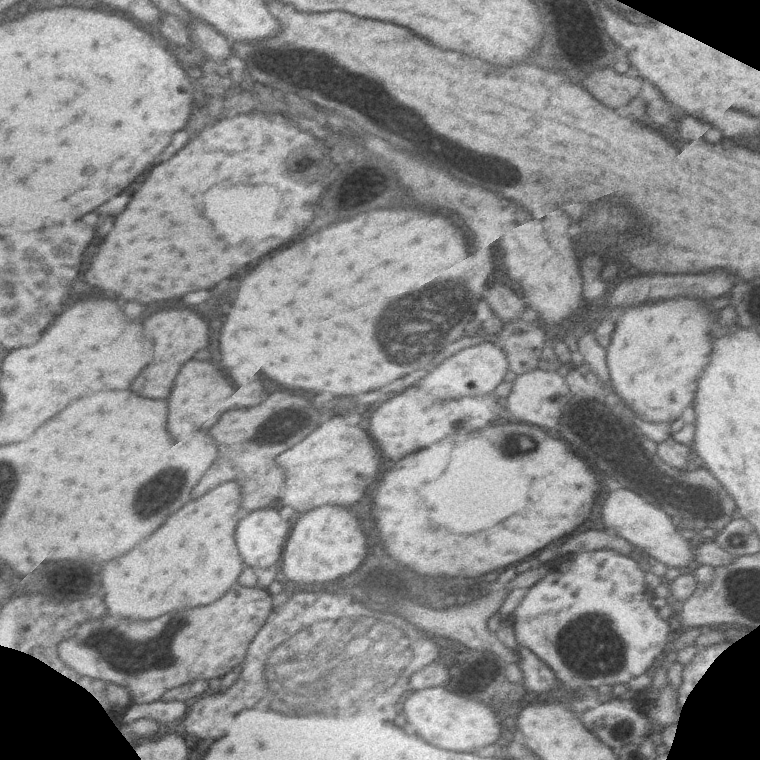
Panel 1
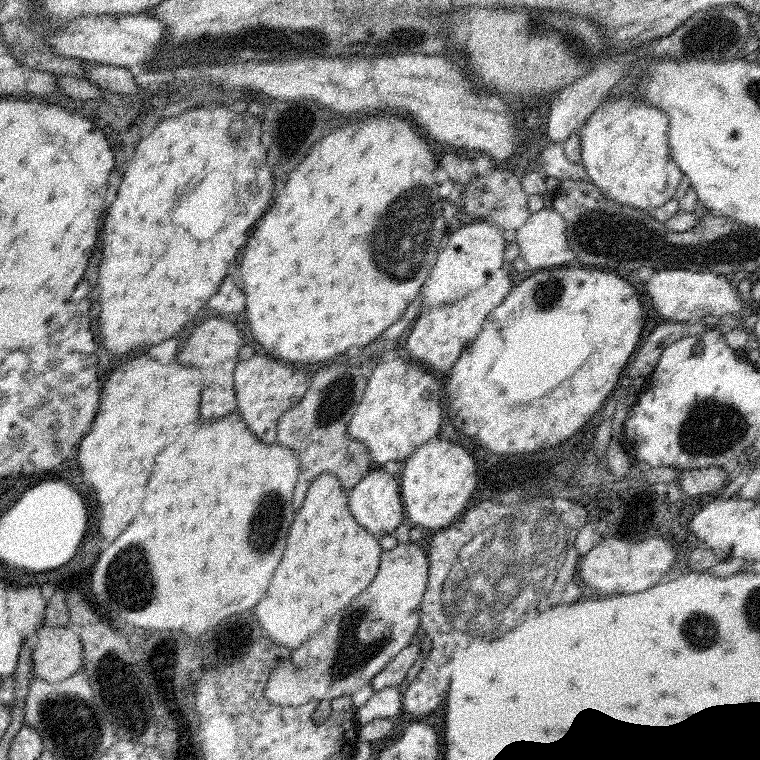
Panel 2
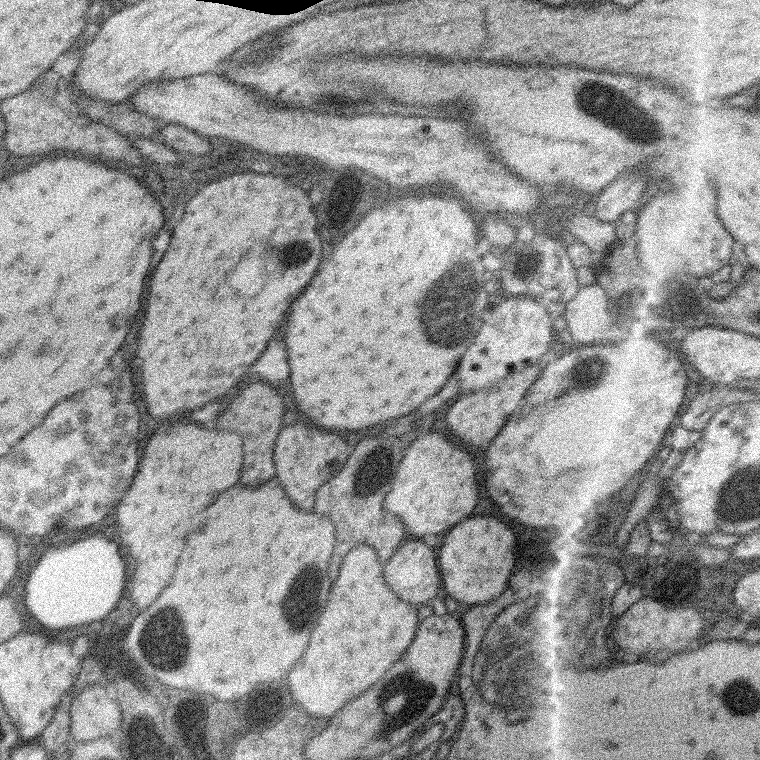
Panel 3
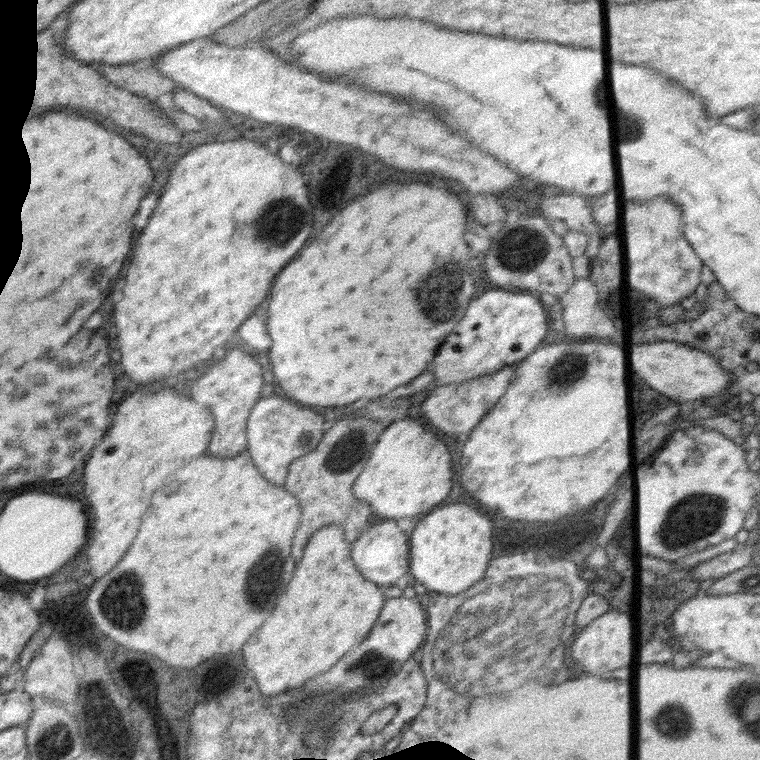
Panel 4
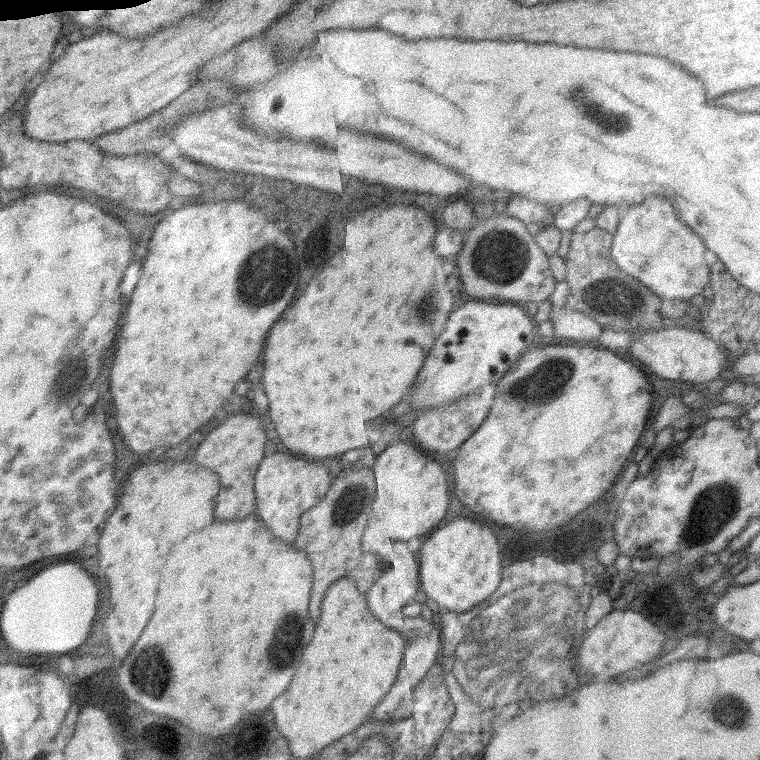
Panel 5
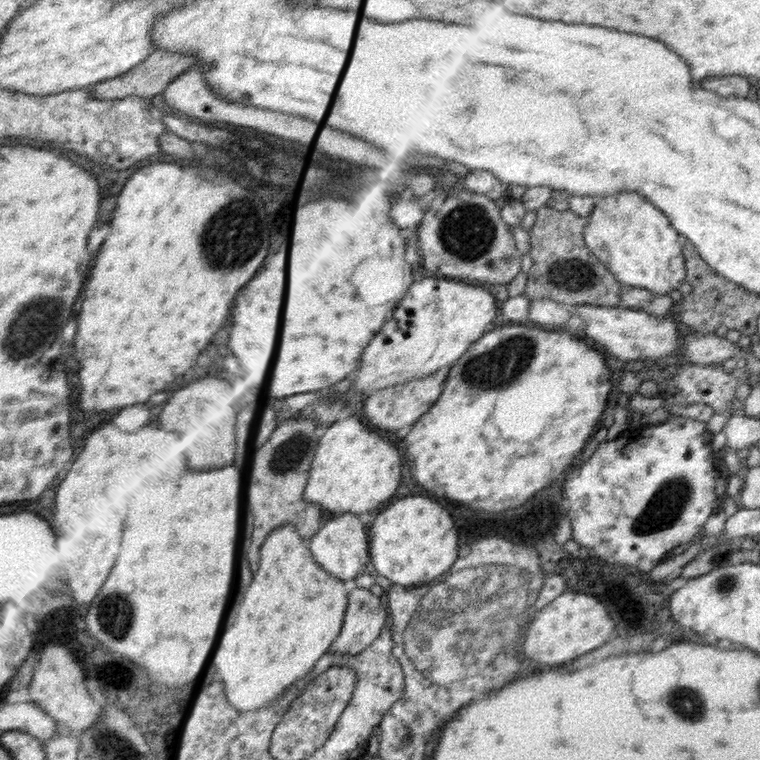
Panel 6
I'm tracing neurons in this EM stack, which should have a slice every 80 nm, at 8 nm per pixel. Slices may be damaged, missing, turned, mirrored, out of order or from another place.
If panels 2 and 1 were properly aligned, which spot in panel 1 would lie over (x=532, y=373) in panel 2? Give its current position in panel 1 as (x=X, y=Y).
(x=457, y=506)

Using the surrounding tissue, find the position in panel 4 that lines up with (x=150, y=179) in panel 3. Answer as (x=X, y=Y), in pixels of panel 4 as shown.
(x=147, y=137)

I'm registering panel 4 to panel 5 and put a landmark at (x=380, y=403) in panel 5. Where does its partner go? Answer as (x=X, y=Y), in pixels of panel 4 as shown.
(x=383, y=385)

